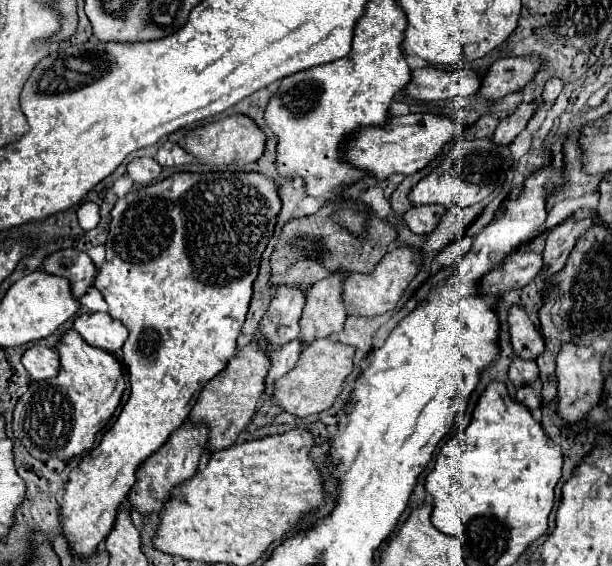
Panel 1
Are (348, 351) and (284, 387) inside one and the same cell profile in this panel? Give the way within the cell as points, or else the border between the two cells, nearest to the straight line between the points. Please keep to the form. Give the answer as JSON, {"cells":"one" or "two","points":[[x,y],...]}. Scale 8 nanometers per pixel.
{"cells":"one","points":[[331,364]]}

